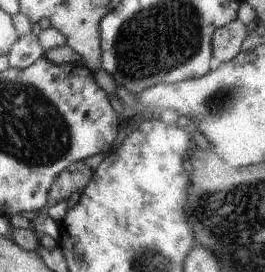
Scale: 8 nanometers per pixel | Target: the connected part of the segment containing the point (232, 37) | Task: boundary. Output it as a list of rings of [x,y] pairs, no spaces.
[[[237,19],[215,29],[211,37],[212,58],[221,63],[236,57],[246,36],[244,24]]]

